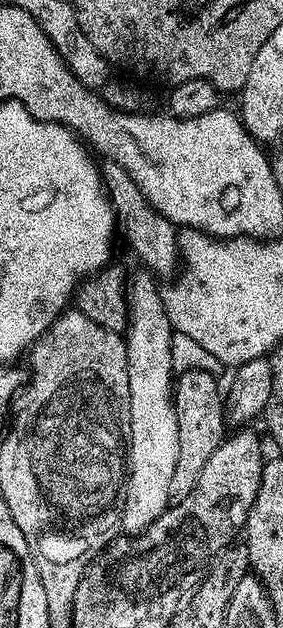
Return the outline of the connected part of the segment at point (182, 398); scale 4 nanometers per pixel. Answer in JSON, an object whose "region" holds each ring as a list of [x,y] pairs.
{"region":[[[185,371],[176,376],[173,384],[173,408],[179,425],[179,461],[175,461],[175,473],[171,477],[170,504],[181,503],[191,493],[203,465],[207,465],[211,453],[227,438],[225,400],[223,387],[209,371]]]}

